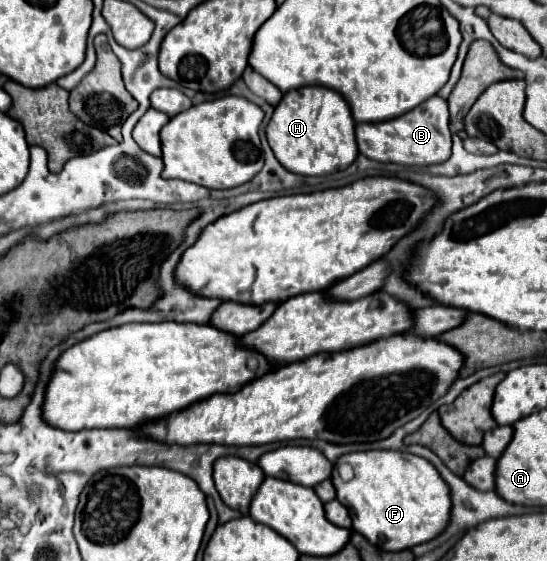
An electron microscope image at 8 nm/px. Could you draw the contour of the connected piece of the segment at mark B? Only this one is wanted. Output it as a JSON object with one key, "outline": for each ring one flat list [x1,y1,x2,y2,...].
{"outline":[[431,96,411,112,385,120,355,126,359,152,377,162,393,162,403,166,431,166,449,160,451,156,451,132,449,132,449,110,447,100]]}

